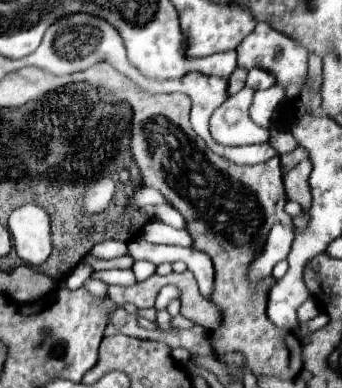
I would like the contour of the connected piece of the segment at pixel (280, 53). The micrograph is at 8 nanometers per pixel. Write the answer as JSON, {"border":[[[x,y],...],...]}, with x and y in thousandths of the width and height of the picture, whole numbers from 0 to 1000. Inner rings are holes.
{"border":[[[757,57],[746,67],[746,77],[693,119],[687,134],[693,134],[693,170],[699,175],[716,175],[716,180],[763,175],[763,180],[798,191],[804,211],[833,227],[839,263],[857,263],[874,253],[880,222],[892,211],[892,196],[898,196],[898,144],[904,144],[898,129],[874,108],[798,77],[787,62]]]}

